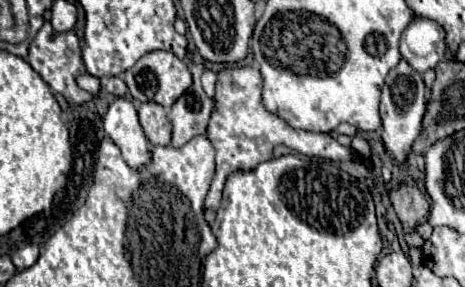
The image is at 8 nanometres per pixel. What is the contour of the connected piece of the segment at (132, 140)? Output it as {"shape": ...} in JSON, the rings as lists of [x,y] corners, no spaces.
{"shape":[[[117,98],[109,106],[103,124],[105,124],[105,132],[119,146],[125,162],[133,170],[139,170],[151,162],[149,140],[143,134],[143,128],[137,118],[137,110],[129,100]]]}

